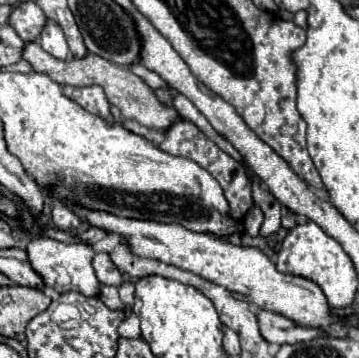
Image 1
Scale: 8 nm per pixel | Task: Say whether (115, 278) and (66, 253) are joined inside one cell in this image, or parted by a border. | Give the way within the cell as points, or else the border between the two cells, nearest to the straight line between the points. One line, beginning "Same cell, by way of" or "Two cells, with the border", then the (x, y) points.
Two cells, with the border (97, 254), (94, 256), (93, 259), (93, 267), (96, 276), (98, 277), (98, 280), (101, 282), (101, 285)

